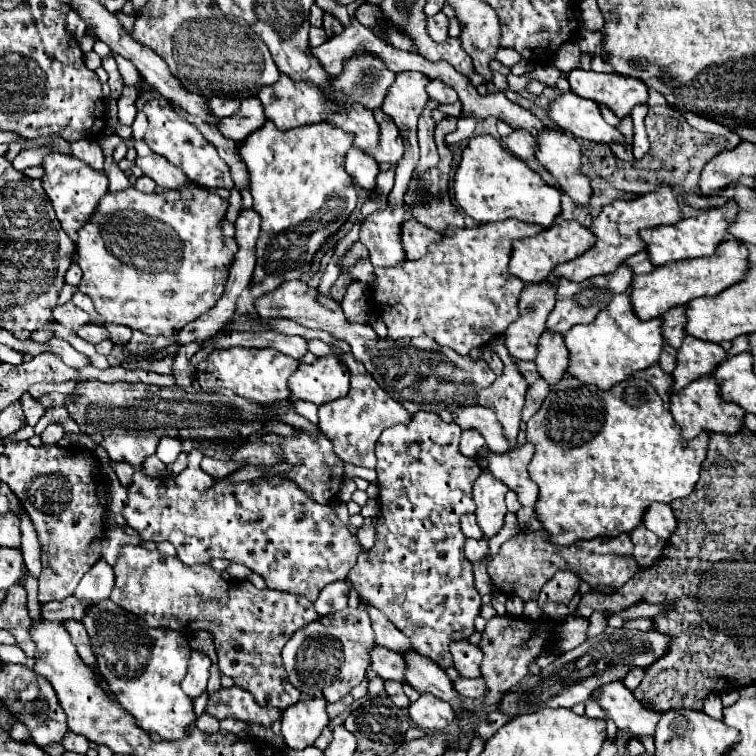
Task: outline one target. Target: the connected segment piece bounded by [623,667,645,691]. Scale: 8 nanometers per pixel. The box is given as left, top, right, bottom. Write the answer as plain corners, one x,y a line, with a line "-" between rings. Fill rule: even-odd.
639,667
631,669
631,671
627,673
627,677
623,679
623,685
625,685
627,689
631,689
631,691
633,691
633,689
635,689
635,687
641,683
641,679
643,679
643,673
645,673
645,671
643,671
643,669
639,669

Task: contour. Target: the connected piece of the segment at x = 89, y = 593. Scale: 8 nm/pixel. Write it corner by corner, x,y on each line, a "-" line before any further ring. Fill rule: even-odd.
99,559
97,565
93,565
89,569
89,573
85,573
85,577
81,579
81,583
75,589
75,597
77,599
93,599
93,601
101,601
107,599
113,591
113,569
105,559

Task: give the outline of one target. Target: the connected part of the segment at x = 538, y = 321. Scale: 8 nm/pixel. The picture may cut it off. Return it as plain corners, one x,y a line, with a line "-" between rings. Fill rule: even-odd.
539,283
527,285
519,297
519,319
503,333
505,347
517,361
533,361
537,355
537,337
545,331
545,323
555,305
553,287

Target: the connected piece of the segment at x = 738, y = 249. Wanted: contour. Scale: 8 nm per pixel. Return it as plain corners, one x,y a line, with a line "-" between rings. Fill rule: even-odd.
723,241
717,247
717,253
713,257
705,257
705,261
677,261
677,265
655,267
647,275
633,275
631,281
633,311
637,313
637,317
641,317
641,321
661,317
667,309
677,305
687,305
695,297
721,293
729,285
741,281
747,269
749,265
747,265
745,247
737,245
735,241

